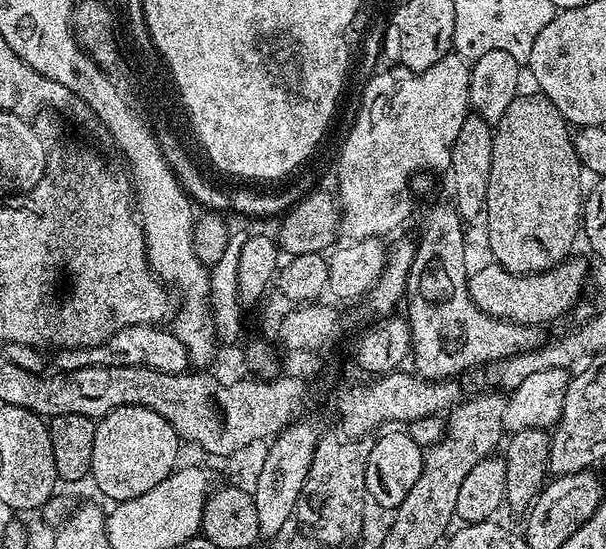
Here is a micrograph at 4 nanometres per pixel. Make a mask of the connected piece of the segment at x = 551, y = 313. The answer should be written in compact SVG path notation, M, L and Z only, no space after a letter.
M567 259L543 273L509 273L497 263L482 265L468 277L468 291L488 315L502 321L514 321L517 325L541 325L562 317L578 301L582 288L588 285L588 265L582 261Z

